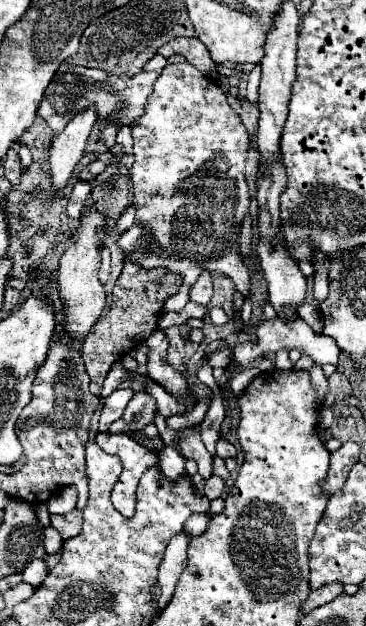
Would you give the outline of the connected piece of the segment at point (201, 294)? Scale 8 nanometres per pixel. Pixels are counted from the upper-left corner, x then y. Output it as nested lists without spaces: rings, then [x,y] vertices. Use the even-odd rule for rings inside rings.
[[[203,273],[203,275],[195,281],[193,289],[189,291],[189,299],[191,299],[191,301],[195,301],[195,303],[201,303],[201,305],[209,305],[211,297],[213,297],[211,273]]]

